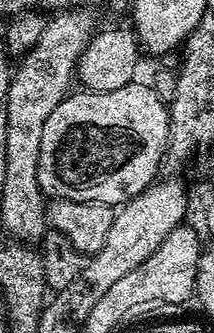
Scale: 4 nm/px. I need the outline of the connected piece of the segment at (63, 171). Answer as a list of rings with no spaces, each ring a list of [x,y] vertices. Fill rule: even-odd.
[[[135,80],[128,83],[124,88],[112,88],[112,92],[71,92],[66,95],[66,99],[56,108],[52,108],[52,116],[44,120],[44,132],[40,136],[40,160],[38,161],[38,183],[42,189],[43,195],[47,199],[57,200],[67,198],[73,202],[99,202],[111,208],[117,208],[131,198],[138,197],[142,191],[149,188],[150,183],[159,177],[158,169],[162,166],[162,157],[165,159],[168,154],[170,144],[170,112],[167,103],[162,102],[160,96],[156,94],[150,84],[141,80]]]

